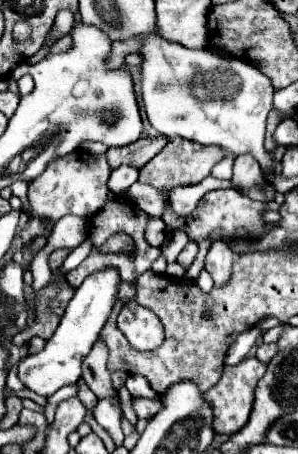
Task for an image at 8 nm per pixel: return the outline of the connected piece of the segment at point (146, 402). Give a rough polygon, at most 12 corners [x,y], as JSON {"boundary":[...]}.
{"boundary":[[134,399],[138,419],[150,419],[162,409],[160,399]]}

